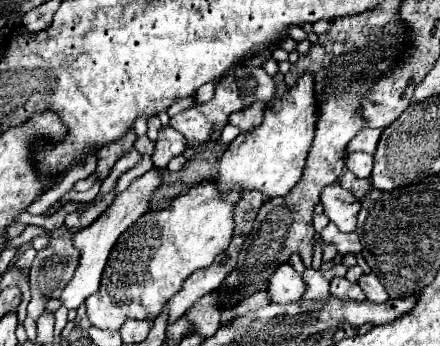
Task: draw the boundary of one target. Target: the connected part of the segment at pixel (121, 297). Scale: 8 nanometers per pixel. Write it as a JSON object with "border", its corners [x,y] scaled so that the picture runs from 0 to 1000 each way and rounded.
{"border":[[[473,520],[391,578],[386,601],[318,624],[318,636],[264,694],[232,786],[227,838],[195,867],[209,942],[273,954],[291,919],[350,925],[373,879],[409,844],[418,809],[441,780],[473,775],[486,746],[523,711],[532,665],[527,613],[545,566],[545,543],[500,555],[491,526]]]}

